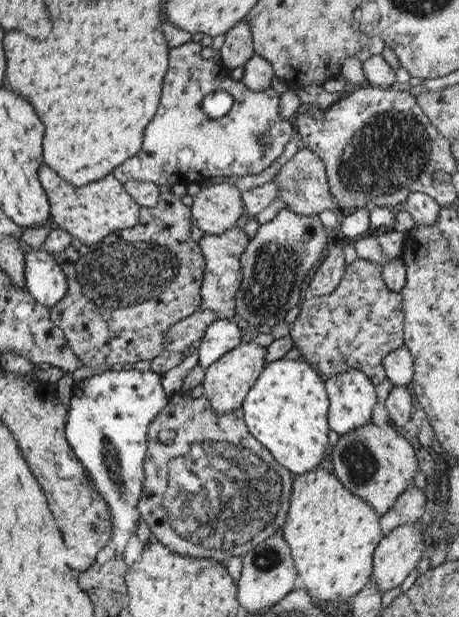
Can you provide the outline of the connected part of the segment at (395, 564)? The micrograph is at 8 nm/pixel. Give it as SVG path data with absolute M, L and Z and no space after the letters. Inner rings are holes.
M413 523L394 527L374 548L370 580L382 593L398 587L427 551L422 534L414 529Z

